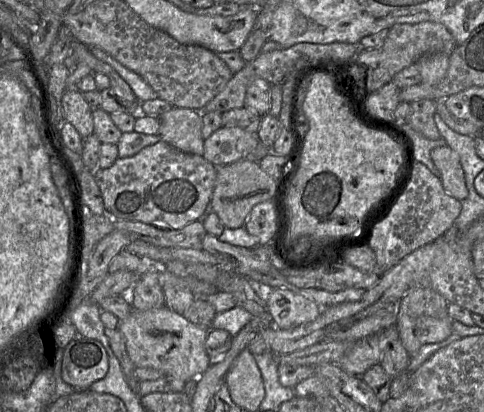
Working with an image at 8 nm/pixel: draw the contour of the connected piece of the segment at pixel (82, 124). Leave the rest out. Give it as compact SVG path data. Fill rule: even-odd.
M66 90L62 96L63 115L84 139L93 134L93 109L83 97L83 92Z

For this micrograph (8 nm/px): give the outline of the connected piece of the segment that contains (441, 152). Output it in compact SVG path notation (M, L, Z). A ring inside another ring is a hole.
M447 144L431 151L431 158L440 171L440 179L445 191L459 201L468 197L465 173L459 155Z

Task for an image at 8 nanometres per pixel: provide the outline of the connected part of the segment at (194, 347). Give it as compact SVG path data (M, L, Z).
M166 306L146 311L132 308L126 318L118 321L117 329L124 336L127 353L134 365L161 371L163 376L168 379L168 385L184 385L189 380L197 379L211 365L211 360L205 349L205 339L209 330L196 326L184 315L178 314Z

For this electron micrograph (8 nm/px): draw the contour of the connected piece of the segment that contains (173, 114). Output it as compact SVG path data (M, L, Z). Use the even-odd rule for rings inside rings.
M173 107L159 117L159 136L173 148L190 154L202 155L202 113L188 108Z

